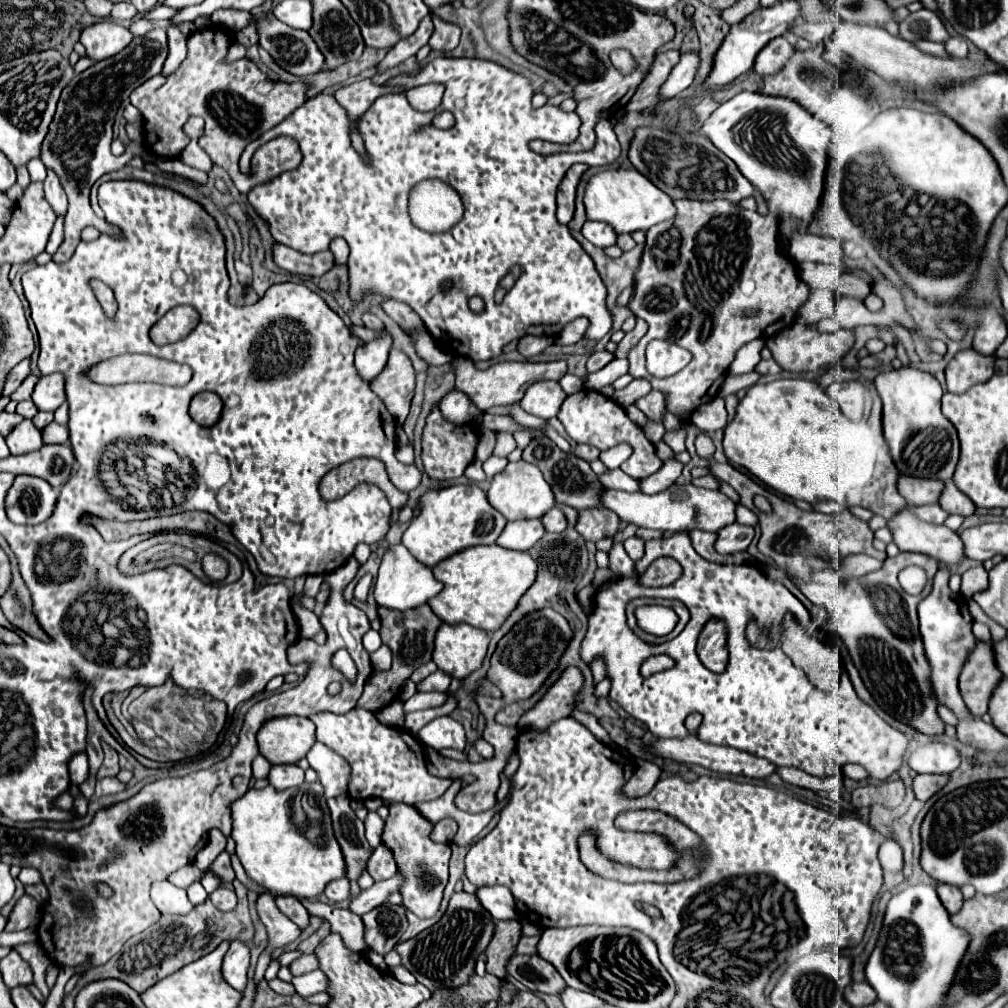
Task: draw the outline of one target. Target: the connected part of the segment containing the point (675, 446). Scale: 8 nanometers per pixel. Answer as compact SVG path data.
M683 422L677 432L665 434L665 442L671 446L671 450L675 450L675 454L685 452L685 426L687 426L687 422Z

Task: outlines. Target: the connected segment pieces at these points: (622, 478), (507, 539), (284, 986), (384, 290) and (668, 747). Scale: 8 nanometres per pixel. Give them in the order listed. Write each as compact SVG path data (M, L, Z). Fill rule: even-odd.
M621 468L609 470L607 474L601 474L599 478L607 488L613 488L613 490L625 490L625 492L639 492L641 490L641 482L631 480L631 476L625 474Z
M541 520L509 522L505 526L505 530L501 532L497 544L503 548L525 552L525 550L533 548L533 544L537 544L537 540L541 540L543 534L545 534L545 528L543 528Z
M275 978L268 982L269 987L284 996L291 996L295 993L294 987L291 983L284 982L278 978Z
M437 56L437 58L433 58L431 62L427 62L427 64L423 66L423 70L413 72L413 74L405 72L405 74L393 76L393 78L389 78L389 80L385 82L385 86L387 86L387 88L401 86L401 92L391 92L391 94L379 96L379 98L371 104L371 108L369 108L359 120L355 120L355 122L351 122L347 110L335 100L335 96L323 92L323 94L319 94L319 96L315 96L315 98L309 98L305 104L301 104L301 108L297 108L293 114L289 114L277 128L271 128L269 132L261 134L259 140L251 142L251 144L245 148L245 152L243 152L243 156L241 156L241 162L239 162L241 170L243 170L243 164L249 164L249 162L251 162L255 150L257 150L259 146L267 144L269 140L273 140L275 136L291 136L291 138L295 138L295 140L299 142L299 148L301 148L301 154L303 154L303 160L301 160L301 164L299 164L295 170L283 172L283 174L279 174L277 178L273 178L273 180L269 180L269 182L257 184L257 186L251 188L249 194L247 194L249 204L251 204L253 210L267 222L269 232L271 232L271 236L275 238L275 242L285 244L285 246L289 246L289 248L293 248L293 250L297 250L297 252L303 252L303 254L317 254L317 252L321 252L321 250L329 250L329 244L331 244L335 238L345 238L347 244L349 244L349 248L351 248L349 262L347 262L347 268L349 268L349 296L351 296L351 300L353 300L353 302L361 302L367 294L379 294L379 296L383 296L383 298L407 302L407 304L421 316L421 320L423 320L427 332L435 338L437 346L441 346L441 350L443 350L445 354L449 354L449 356L463 356L463 354L465 354L465 358L471 358L473 362L491 360L491 358L499 356L499 354L503 352L503 348L505 348L511 340L519 340L521 336L527 336L527 334L537 334L537 336L551 336L551 338L555 338L555 336L561 334L561 330L563 330L569 322L573 322L573 320L579 318L579 316L585 316L585 318L589 318L589 320L593 322L593 330L587 330L587 332L585 332L585 338L587 338L587 340L595 340L595 342L597 342L597 340L601 340L605 334L609 334L609 332L611 332L611 326L613 326L613 314L611 314L611 310L607 308L605 284L601 282L601 276L597 274L593 260L587 256L587 252L581 248L581 244L571 236L569 228L557 222L557 218L555 218L555 192L557 192L557 186L559 186L561 178L565 176L565 172L567 172L575 162L583 162L583 164L589 164L589 166L607 166L607 164L611 164L611 162L615 162L615 160L619 158L621 146L619 146L619 140L617 140L617 136L615 136L615 132L613 132L613 128L611 128L611 122L609 122L609 120L603 120L603 126L597 126L597 142L599 142L599 144L597 144L595 148L585 150L585 152L549 154L549 156L543 156L543 154L533 152L533 150L527 146L527 142L533 140L533 138L551 140L551 142L573 142L573 140L577 138L577 132L579 132L579 116L577 116L575 112L563 112L559 106L549 106L549 104L545 104L545 106L541 106L541 108L533 108L533 106L531 106L531 96L533 96L531 82L529 82L523 74L517 74L517 72L513 72L513 70L509 70L509 68L505 68L505 66L497 64L497 62L493 62L493 60ZM429 82L445 84L445 96L443 96L443 102L441 102L439 108L435 108L435 110L423 114L423 112L417 112L417 110L411 108L411 104L409 104L405 92L407 92L409 88L413 88L413 86L421 86L421 84L429 84ZM445 110L451 112L451 114L455 116L455 126L449 128L449 130L433 128L433 126L431 126L431 120L433 120L437 114L445 112ZM353 130L357 130L357 132L361 134L363 142L365 142L365 148L367 148L367 152L369 152L369 156L371 156L371 164L369 164L369 166L361 160L361 156L355 152L355 148L353 148L353 144L351 144L351 132L353 132ZM425 178L441 178L443 182L451 184L451 186L461 194L461 198L463 198L465 207L463 220L461 220L457 226L453 226L449 232L443 232L443 234L427 234L427 232L421 232L419 228L415 228L415 226L411 224L411 220L409 220L409 214L407 214L407 194L409 194L409 190L411 190L413 184L417 184L417 182L421 182L421 180L425 180ZM515 264L521 264L521 276L517 278L515 286L505 294L503 302L501 302L501 304L495 304L495 300L493 300L495 288L497 288L499 280L501 280L501 278L509 272L509 268L515 266ZM443 280L453 280L453 290L449 290L447 294L441 292L441 282L443 282ZM471 296L481 296L481 298L485 300L483 312L473 312L473 310L469 308L467 302L469 302Z
M699 713L689 715L685 720L685 725L689 730L687 738L667 738L667 740L657 740L653 744L653 752L661 754L663 758L669 760L677 760L677 762L689 762L689 764L699 764L703 768L709 768L713 772L719 774L735 774L735 776L747 776L747 778L767 778L769 774L773 774L777 770L775 764L771 764L765 758L757 758L753 754L745 754L741 750L733 750L727 746L713 746L713 744L705 744L696 736L696 731L702 722L702 716Z

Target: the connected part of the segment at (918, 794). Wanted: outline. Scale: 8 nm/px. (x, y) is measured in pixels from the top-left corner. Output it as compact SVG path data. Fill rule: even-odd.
M917 774L913 778L913 792L917 800L929 800L935 792L939 792L947 784L947 776L937 776L937 774Z

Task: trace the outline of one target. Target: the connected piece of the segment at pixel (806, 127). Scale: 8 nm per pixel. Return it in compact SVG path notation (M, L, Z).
M743 90L743 92L735 94L731 100L721 102L719 108L705 120L701 132L703 132L705 136L709 136L711 142L713 142L721 152L725 152L725 156L729 156L729 158L737 164L737 168L741 170L741 174L743 174L751 184L755 184L755 188L763 194L763 198L765 198L767 204L769 204L769 210L775 212L775 214L779 214L781 220L783 220L785 216L799 218L801 222L813 220L813 214L815 214L817 208L819 208L819 198L821 198L821 192L823 192L823 176L825 176L825 166L827 166L827 146L829 146L829 142L831 142L831 128L829 128L825 122L819 122L813 114L805 112L805 108L801 108L801 104L797 104L795 100L789 100L787 96L761 96L759 92L745 92L745 90Z

